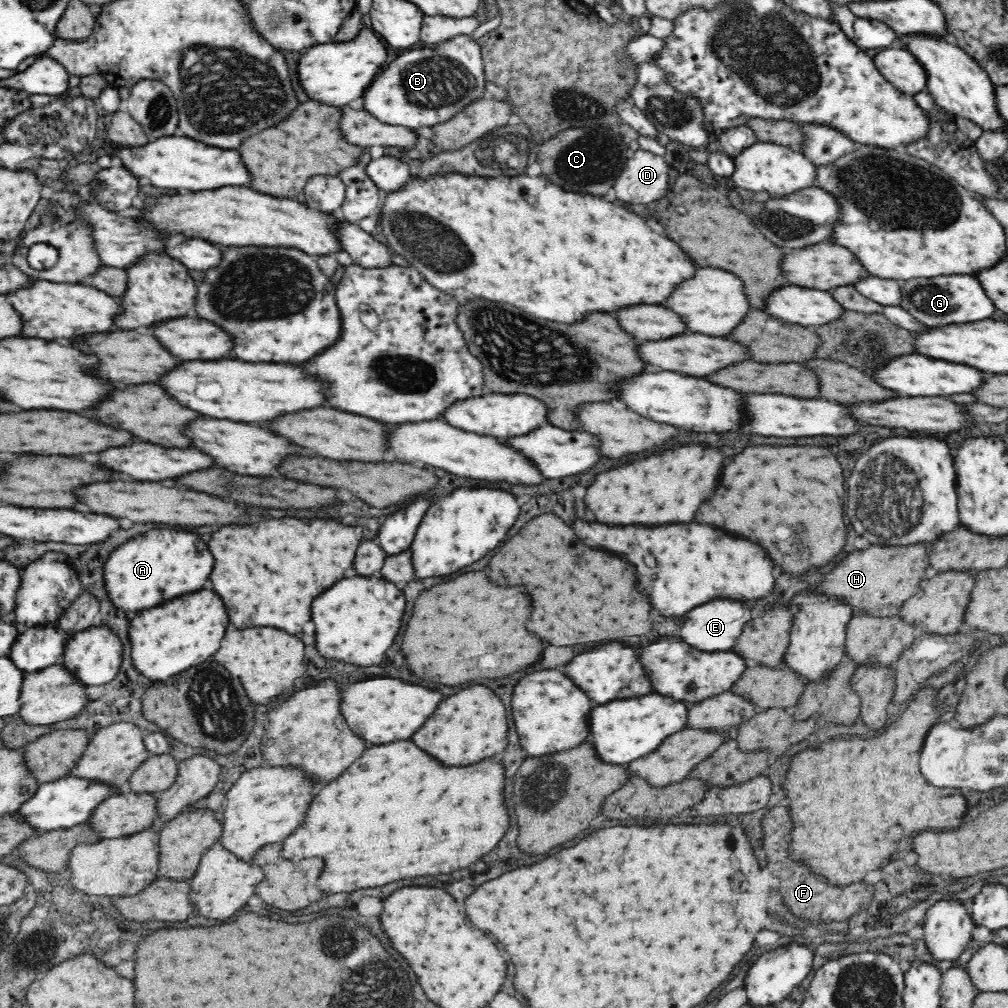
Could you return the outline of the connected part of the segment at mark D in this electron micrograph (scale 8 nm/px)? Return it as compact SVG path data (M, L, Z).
M640 148L620 172L620 178L614 184L614 192L618 198L628 202L646 204L652 200L658 201L669 192L668 174L670 164L664 160L664 156Z

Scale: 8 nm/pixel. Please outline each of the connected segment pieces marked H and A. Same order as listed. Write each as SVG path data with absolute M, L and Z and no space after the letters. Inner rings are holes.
M920 542L918 545L900 547L898 550L892 547L870 545L868 549L848 554L838 564L838 568L822 580L822 584L816 588L816 592L826 596L828 600L838 600L838 602L842 600L846 606L852 608L854 613L858 610L858 613L864 612L872 618L897 616L896 610L899 612L900 606L886 604L886 600L892 602L892 596L896 592L894 598L898 598L896 602L900 602L917 591L916 588L920 586L920 580L924 574L924 554L926 554L926 548ZM890 580L892 580L892 584L890 584ZM884 594L890 594L890 596L886 596L886 600L884 600Z
M150 530L110 554L104 564L104 588L116 610L138 612L204 588L210 570L212 554L194 534L178 536L174 530Z

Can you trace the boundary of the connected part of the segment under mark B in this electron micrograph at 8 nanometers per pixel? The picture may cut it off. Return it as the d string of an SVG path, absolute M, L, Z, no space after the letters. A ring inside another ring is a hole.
M459 34L435 46L422 46L397 52L394 62L385 66L365 93L364 109L372 112L378 120L392 126L414 129L426 132L428 128L439 126L456 117L464 108L477 101L488 99L491 94L486 91L487 79L485 76L484 58L480 40L472 38L471 34Z

